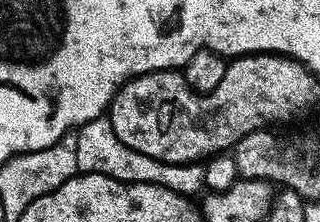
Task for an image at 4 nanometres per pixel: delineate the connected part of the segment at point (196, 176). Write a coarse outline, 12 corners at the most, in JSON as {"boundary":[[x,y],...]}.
{"boundary":[[107,117],[76,128],[78,172],[159,185],[205,187],[200,162],[168,163],[123,145]]}

